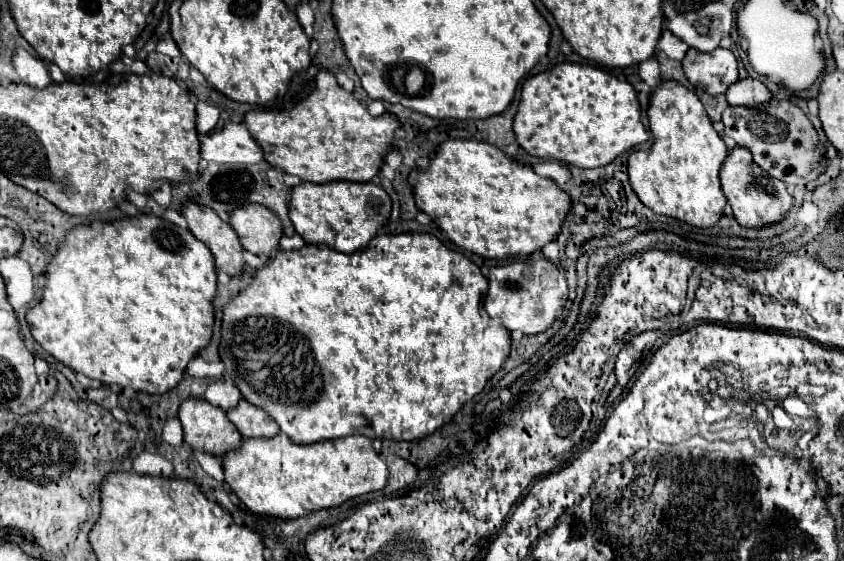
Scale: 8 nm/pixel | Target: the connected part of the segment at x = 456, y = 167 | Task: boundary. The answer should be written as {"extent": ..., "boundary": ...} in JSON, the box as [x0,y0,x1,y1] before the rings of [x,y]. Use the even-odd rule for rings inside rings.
{"extent":[408,139,570,259],"boundary":[[[450,139],[440,143],[436,155],[430,159],[428,169],[414,169],[408,175],[408,183],[412,185],[416,207],[424,211],[438,227],[442,227],[446,237],[456,247],[488,259],[530,257],[546,243],[556,239],[562,221],[570,211],[570,195],[564,193],[552,179],[536,175],[530,165],[518,163],[494,145],[470,139]]]}

